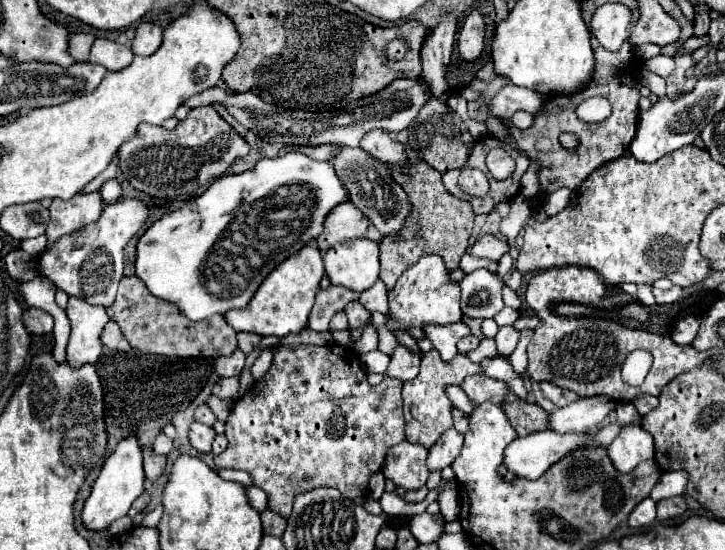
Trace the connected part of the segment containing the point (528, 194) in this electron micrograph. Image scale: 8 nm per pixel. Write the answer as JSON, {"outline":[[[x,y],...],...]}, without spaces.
{"outline":[[[531,161],[530,165],[520,181],[520,193],[526,198],[531,198],[539,190],[538,181],[539,164]]]}

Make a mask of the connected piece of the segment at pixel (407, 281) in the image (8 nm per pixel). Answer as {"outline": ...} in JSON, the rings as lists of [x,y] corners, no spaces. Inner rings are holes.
{"outline":[[[424,255],[396,281],[394,289],[388,293],[390,313],[386,315],[386,327],[392,335],[398,331],[408,331],[410,327],[424,329],[426,325],[450,325],[462,321],[460,309],[460,285],[450,279],[450,271],[438,255]]]}

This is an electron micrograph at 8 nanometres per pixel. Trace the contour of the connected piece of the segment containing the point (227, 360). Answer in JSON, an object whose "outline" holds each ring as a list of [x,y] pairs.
{"outline":[[[238,349],[234,355],[230,357],[218,357],[216,359],[216,369],[218,369],[218,375],[220,377],[234,377],[234,375],[240,375],[242,367],[244,367],[244,361],[246,361],[246,355]]]}

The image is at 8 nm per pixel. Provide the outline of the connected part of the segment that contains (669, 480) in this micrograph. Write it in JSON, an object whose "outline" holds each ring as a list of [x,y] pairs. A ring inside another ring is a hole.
{"outline":[[[664,471],[660,481],[654,485],[650,497],[654,501],[662,501],[668,497],[676,497],[676,495],[684,495],[688,485],[688,473],[686,471]]]}

